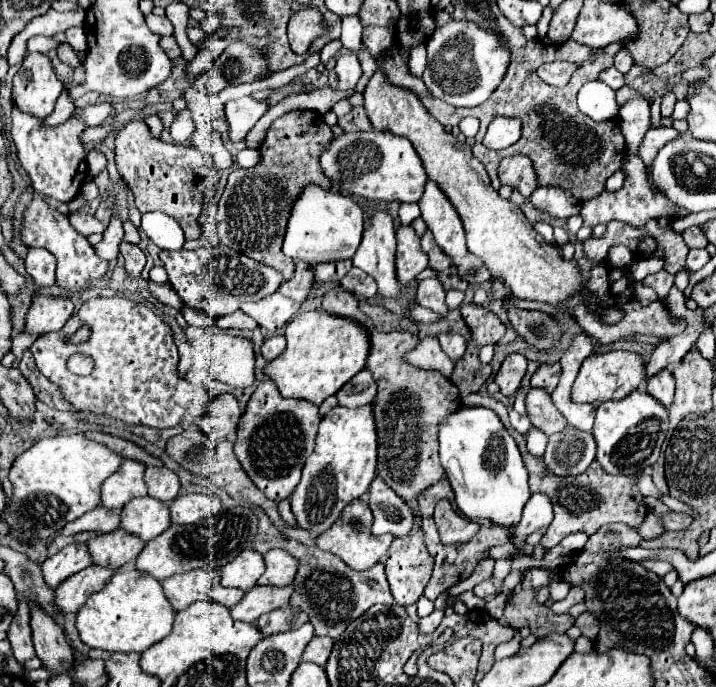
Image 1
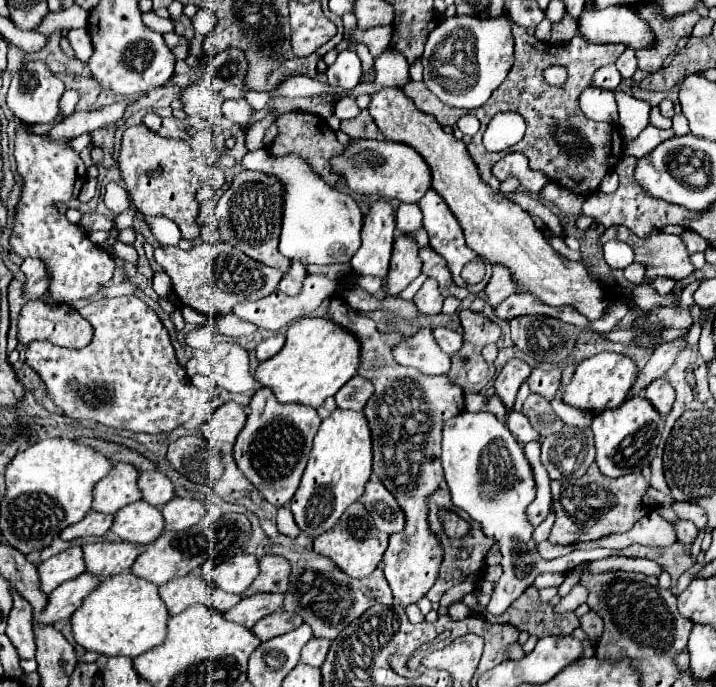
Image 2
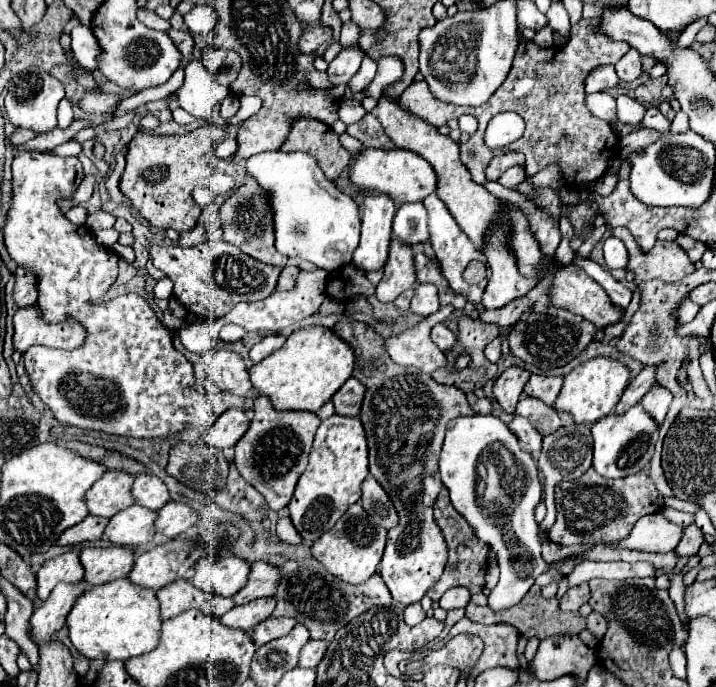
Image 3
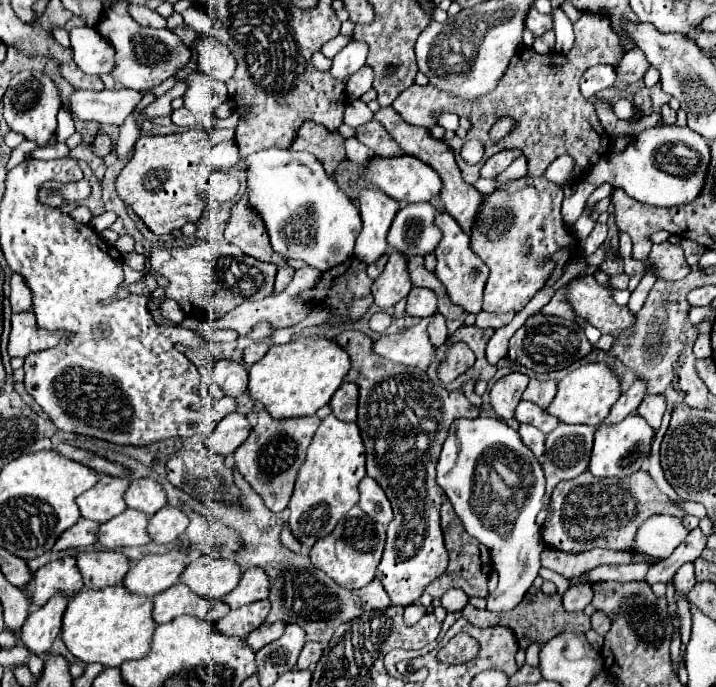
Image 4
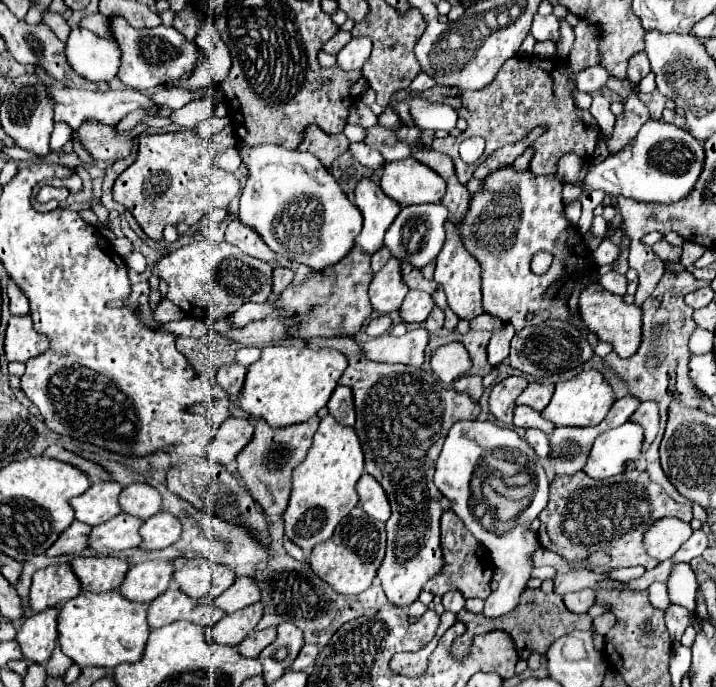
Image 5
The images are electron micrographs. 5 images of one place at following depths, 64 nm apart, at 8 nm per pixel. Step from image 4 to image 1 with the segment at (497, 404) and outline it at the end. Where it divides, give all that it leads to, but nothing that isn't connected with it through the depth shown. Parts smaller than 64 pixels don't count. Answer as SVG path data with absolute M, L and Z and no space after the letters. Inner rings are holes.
M508 354L506 356L498 374L494 376L494 382L500 386L500 392L504 396L512 396L518 390L522 378L526 374L526 364L528 364L528 360L524 354Z

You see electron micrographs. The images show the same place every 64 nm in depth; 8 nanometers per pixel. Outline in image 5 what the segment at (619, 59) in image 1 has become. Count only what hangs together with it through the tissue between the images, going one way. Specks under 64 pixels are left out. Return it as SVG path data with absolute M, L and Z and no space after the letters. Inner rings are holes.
M638 52L628 60L628 80L630 82L640 82L648 72L650 72L650 62L644 56L644 52Z

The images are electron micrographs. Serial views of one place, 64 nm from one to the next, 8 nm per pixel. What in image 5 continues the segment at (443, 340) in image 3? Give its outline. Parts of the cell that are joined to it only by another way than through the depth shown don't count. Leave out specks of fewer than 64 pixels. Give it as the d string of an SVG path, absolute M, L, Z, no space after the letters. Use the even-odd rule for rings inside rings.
M434 308L432 314L428 316L428 320L424 324L426 324L426 330L430 332L430 336L440 334L442 328L444 328L444 312L440 308Z

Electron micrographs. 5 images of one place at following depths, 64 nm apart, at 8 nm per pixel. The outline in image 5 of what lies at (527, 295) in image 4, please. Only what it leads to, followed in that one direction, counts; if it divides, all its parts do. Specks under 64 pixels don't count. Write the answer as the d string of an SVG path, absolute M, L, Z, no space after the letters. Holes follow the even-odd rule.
M502 168L502 172L492 172L492 176L488 176L484 180L484 188L472 196L472 208L468 210L468 216L464 216L464 220L460 222L460 228L462 228L464 246L468 248L468 252L472 252L472 256L482 264L482 270L484 270L482 272L484 312L498 316L504 322L512 324L516 328L516 332L530 324L526 320L528 312L534 312L534 324L538 324L546 318L560 318L560 320L574 322L566 302L554 300L552 304L544 304L544 292L550 284L564 280L572 274L590 270L590 268L594 268L594 264L592 264L590 250L582 242L582 236L564 218L562 184L554 176L534 176L530 170L528 172L514 172L512 168ZM540 250L554 254L554 262L548 268L548 274L542 274L542 276L534 274L530 268L532 256Z

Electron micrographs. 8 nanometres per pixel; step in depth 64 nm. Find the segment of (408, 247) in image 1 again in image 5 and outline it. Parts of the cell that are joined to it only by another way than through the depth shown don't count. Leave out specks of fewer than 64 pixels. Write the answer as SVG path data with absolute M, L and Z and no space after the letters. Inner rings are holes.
M390 258L388 264L374 276L368 296L370 296L372 308L378 314L390 314L390 312L400 308L400 304L406 298L408 290L410 288L402 280L400 260Z

